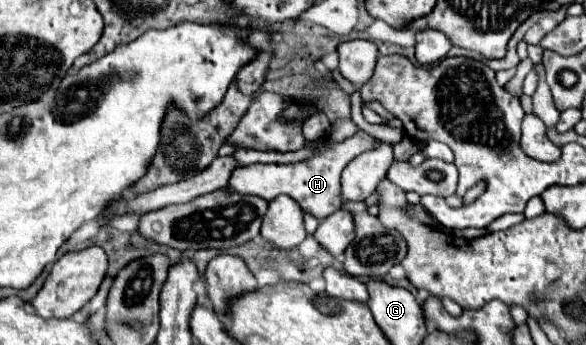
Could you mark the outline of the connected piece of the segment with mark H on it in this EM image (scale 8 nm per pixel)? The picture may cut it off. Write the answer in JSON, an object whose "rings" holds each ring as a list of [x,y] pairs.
{"rings":[[[359,131],[341,143],[327,143],[323,139],[323,141],[315,141],[313,145],[317,145],[321,151],[307,161],[289,163],[289,165],[253,163],[253,165],[245,165],[245,167],[235,169],[231,173],[227,189],[233,193],[241,193],[241,195],[257,195],[265,201],[271,201],[283,193],[283,195],[293,197],[301,205],[301,209],[309,211],[317,219],[325,219],[327,215],[331,215],[333,211],[337,211],[341,207],[341,183],[339,183],[341,171],[345,169],[345,165],[353,157],[357,157],[359,153],[373,147],[373,137]]]}

